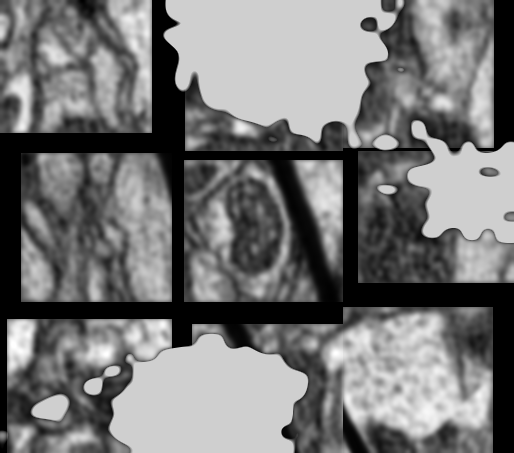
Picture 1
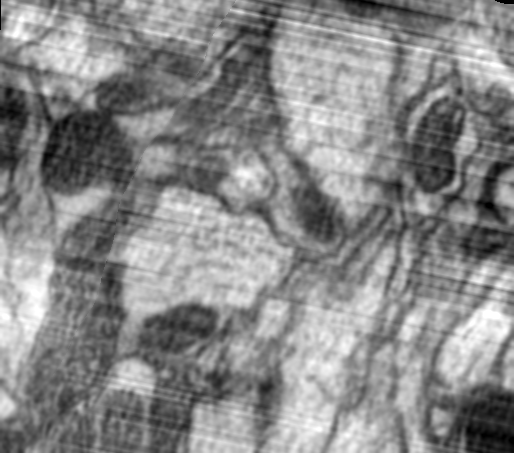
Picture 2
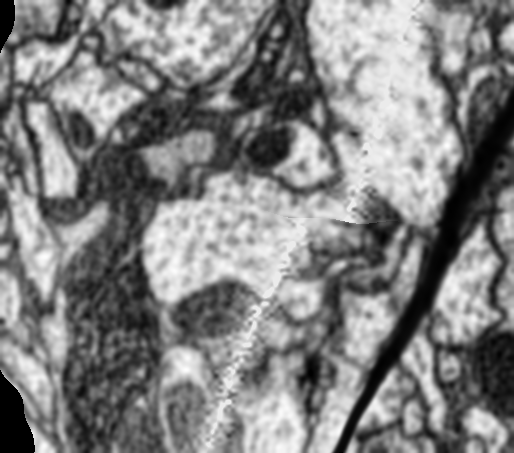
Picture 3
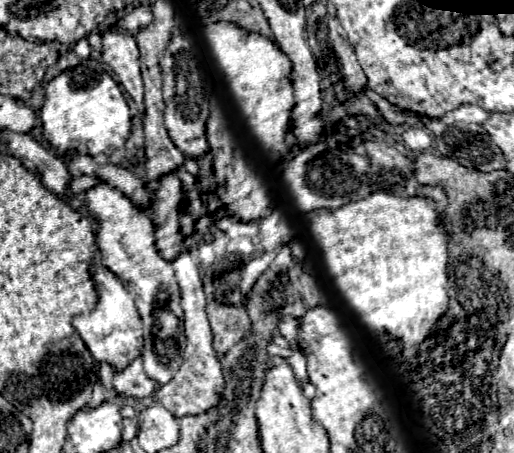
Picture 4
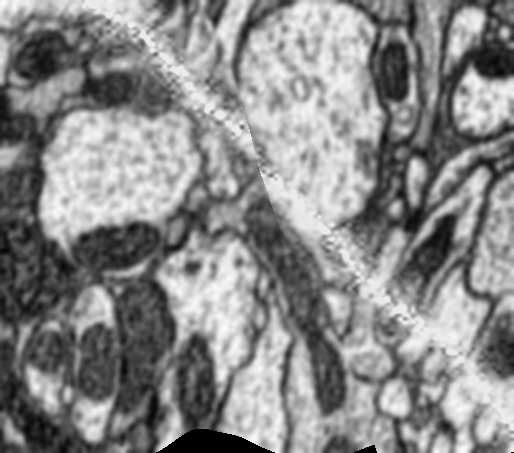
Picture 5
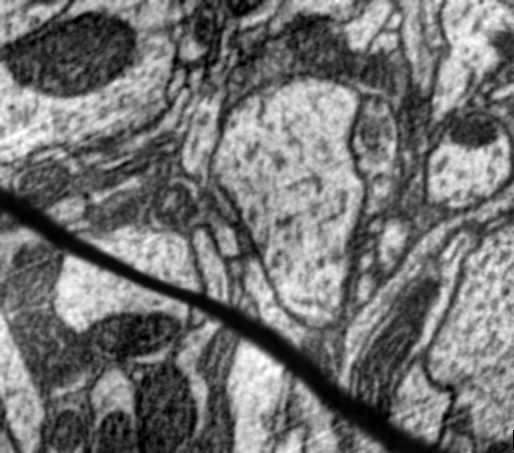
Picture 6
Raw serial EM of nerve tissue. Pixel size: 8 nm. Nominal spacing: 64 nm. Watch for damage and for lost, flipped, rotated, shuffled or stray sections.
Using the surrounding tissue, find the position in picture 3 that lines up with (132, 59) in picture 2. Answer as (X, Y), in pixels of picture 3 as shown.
(149, 87)

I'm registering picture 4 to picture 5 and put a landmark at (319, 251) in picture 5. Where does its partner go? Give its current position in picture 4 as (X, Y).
(246, 282)

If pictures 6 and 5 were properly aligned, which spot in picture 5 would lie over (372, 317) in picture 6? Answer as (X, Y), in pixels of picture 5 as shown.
(408, 231)

